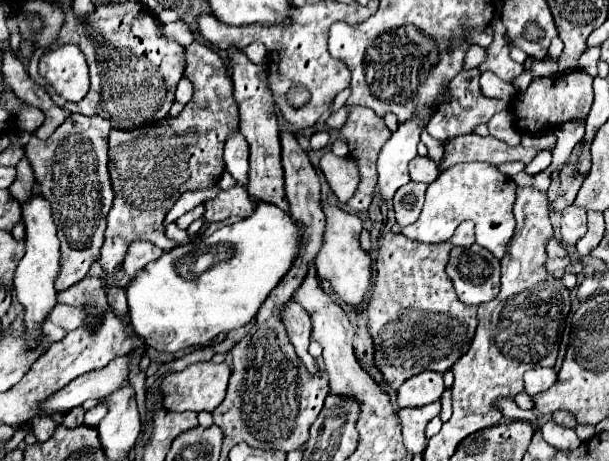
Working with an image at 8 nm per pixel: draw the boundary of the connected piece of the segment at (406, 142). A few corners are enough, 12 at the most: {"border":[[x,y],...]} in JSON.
{"border":[[437,101],[399,125],[377,161],[379,193],[393,199],[409,183],[409,161],[417,155],[421,125]]}

